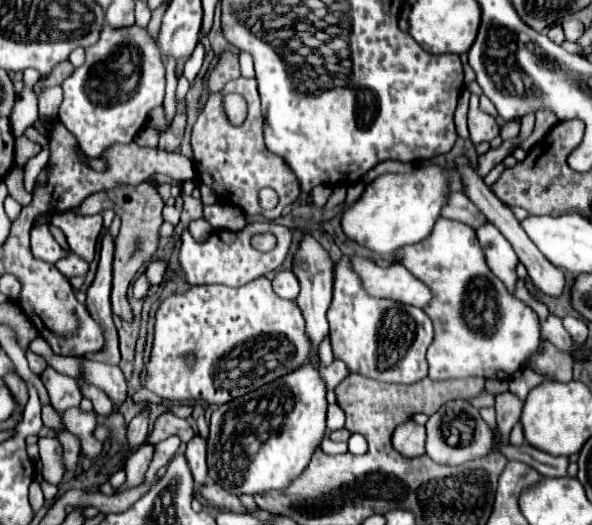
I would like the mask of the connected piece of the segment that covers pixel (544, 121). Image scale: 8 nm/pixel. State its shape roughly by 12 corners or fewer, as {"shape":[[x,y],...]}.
{"shape":[[547,109],[535,114],[535,126],[521,148],[530,151],[558,123]]}

